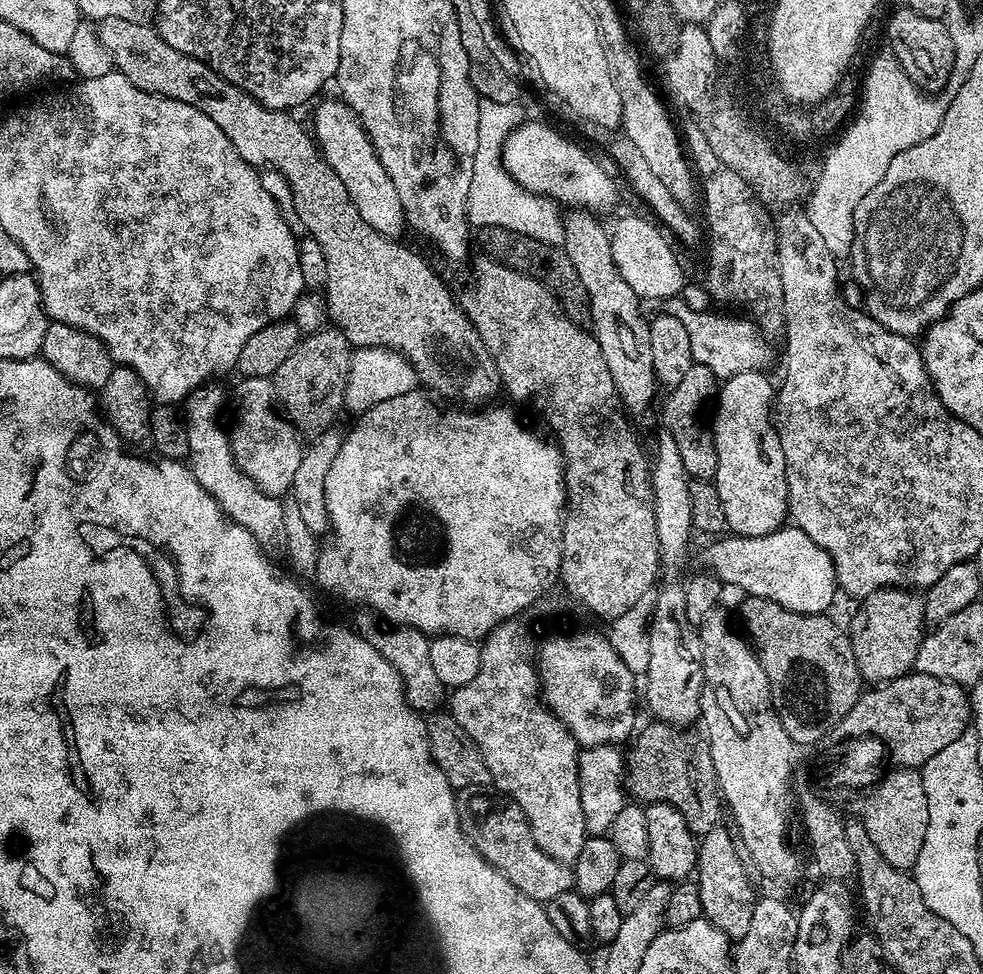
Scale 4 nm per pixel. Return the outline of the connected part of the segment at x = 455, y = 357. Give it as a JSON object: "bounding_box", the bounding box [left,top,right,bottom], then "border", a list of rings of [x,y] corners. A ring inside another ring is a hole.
{"bounding_box":[96,18,501,406],"border":[[[106,18],[96,24],[96,33],[98,38],[102,38],[102,46],[112,52],[115,71],[130,78],[138,90],[174,98],[202,110],[202,114],[214,118],[214,122],[222,126],[222,134],[230,138],[234,150],[238,150],[246,163],[257,170],[272,169],[283,176],[291,192],[291,211],[304,223],[303,231],[320,243],[322,254],[326,258],[326,286],[322,291],[328,300],[329,321],[342,334],[346,334],[353,346],[390,348],[401,352],[412,364],[417,381],[429,393],[437,397],[445,396],[448,400],[461,400],[464,403],[461,405],[464,406],[483,405],[488,402],[483,400],[488,400],[496,391],[501,391],[498,366],[490,350],[486,350],[478,330],[474,330],[470,318],[460,307],[454,292],[452,296],[451,290],[440,281],[439,274],[414,249],[400,244],[404,242],[399,239],[378,234],[374,226],[362,222],[362,214],[358,214],[354,202],[350,202],[350,194],[346,194],[342,178],[338,178],[338,174],[334,174],[332,167],[324,161],[309,129],[304,129],[292,117],[295,115],[262,106],[250,94],[210,70],[210,66],[198,62],[198,58],[182,54],[182,50],[174,50],[174,46],[163,40],[151,23],[139,24],[126,18]]]}

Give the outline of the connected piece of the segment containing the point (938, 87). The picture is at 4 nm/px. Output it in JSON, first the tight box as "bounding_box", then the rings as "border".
{"bounding_box":[888,6,952,94],"border":[[[900,6],[888,20],[888,40],[890,50],[896,55],[896,61],[912,80],[917,88],[928,94],[939,94],[952,79],[952,35],[944,20],[922,18],[922,14],[914,14],[914,10]]]}

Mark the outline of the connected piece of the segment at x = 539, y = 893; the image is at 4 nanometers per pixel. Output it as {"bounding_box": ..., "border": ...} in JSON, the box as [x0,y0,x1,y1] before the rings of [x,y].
{"bounding_box":[456,790,573,902],"border":[[[464,790],[456,801],[460,829],[468,835],[468,841],[477,848],[480,857],[493,864],[519,892],[535,900],[547,902],[569,891],[573,887],[571,867],[550,858],[550,854],[543,852],[538,842],[534,842],[534,834],[518,802],[496,796],[491,796],[488,790]]]}

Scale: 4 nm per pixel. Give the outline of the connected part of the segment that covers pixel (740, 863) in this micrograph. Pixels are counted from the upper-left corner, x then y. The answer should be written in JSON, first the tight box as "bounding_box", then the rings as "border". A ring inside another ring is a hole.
{"bounding_box":[694,826,758,942],"border":[[[718,826],[705,836],[699,837],[694,880],[698,894],[702,898],[703,919],[709,920],[718,930],[722,930],[722,934],[726,934],[732,942],[741,940],[746,930],[750,930],[752,905],[758,899],[758,893],[752,889],[752,884],[748,881],[744,862],[746,864],[745,857],[738,847],[737,837],[733,833],[731,836],[724,826]]]}

